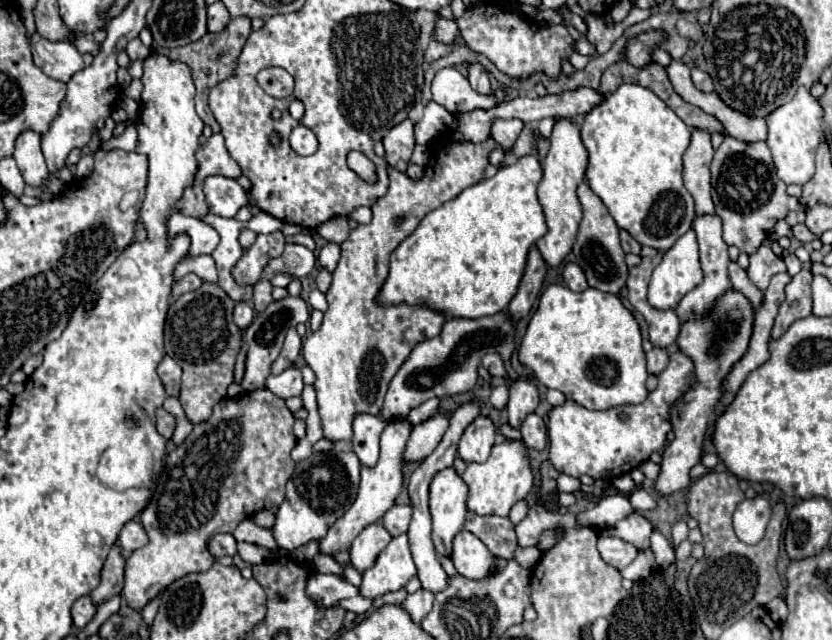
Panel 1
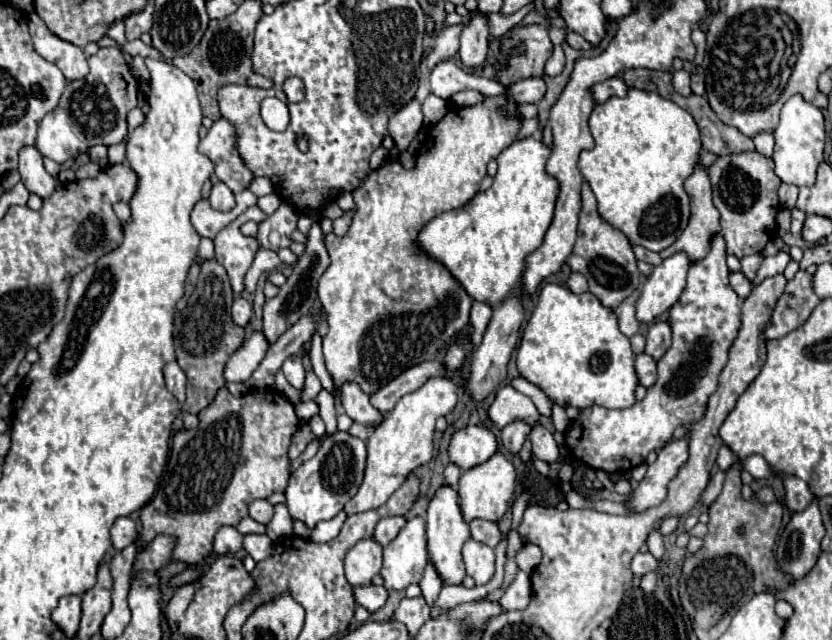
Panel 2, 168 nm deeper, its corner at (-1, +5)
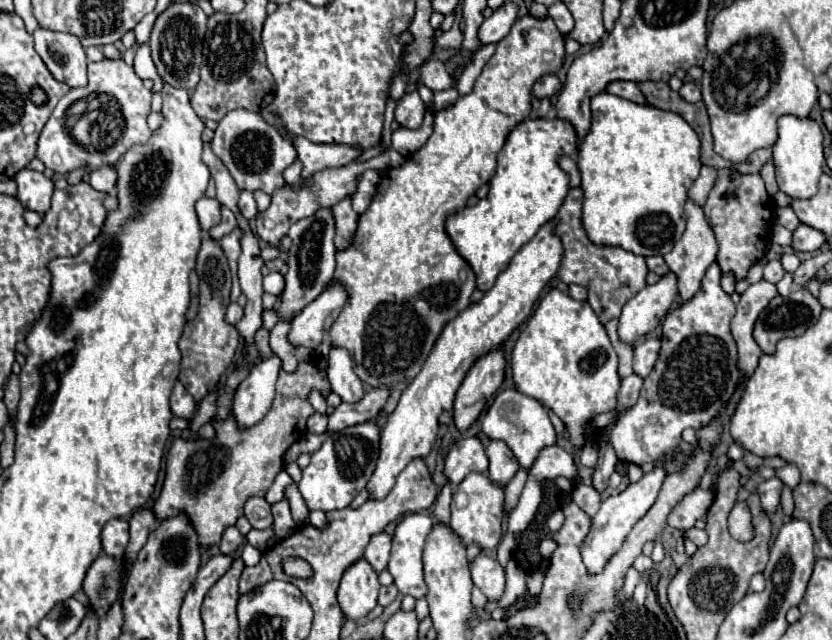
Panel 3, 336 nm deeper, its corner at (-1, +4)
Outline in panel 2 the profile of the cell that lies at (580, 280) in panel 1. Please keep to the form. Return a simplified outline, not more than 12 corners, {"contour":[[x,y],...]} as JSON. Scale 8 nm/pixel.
{"contour":[[570,274],[566,286],[574,294],[588,290],[588,282],[582,274]]}

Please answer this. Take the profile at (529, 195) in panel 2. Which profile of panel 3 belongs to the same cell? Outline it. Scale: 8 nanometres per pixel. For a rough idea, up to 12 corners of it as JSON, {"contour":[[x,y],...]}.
{"contour":[[528,117],[446,231],[488,291],[570,189],[580,139]]}

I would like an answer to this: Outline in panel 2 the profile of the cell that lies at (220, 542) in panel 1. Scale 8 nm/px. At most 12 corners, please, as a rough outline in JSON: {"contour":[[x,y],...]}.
{"contour":[[222,526],[214,538],[214,552],[236,554],[242,534]]}

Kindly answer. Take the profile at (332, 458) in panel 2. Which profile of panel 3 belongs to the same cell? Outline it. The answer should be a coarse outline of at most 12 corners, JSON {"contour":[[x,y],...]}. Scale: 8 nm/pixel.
{"contour":[[376,421],[346,427],[312,453],[298,489],[336,511],[368,485]]}

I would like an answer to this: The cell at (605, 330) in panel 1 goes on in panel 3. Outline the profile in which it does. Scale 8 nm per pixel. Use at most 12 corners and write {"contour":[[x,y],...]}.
{"contour":[[552,289],[510,355],[516,391],[572,445],[616,407],[618,357],[588,301]]}

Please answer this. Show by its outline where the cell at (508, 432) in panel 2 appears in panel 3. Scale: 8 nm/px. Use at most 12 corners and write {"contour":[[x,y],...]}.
{"contour":[[506,443],[486,447],[488,479],[506,487],[518,471]]}

